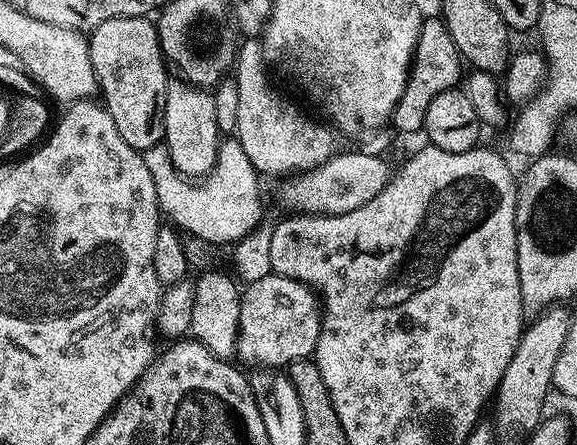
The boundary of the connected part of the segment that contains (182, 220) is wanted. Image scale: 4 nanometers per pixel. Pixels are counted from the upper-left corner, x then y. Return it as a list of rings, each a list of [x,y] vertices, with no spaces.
[[[227,138],[220,143],[215,171],[200,180],[180,174],[163,144],[146,148],[142,154],[149,174],[153,174],[153,186],[157,186],[159,211],[166,219],[168,216],[173,220],[180,233],[196,236],[207,244],[234,246],[265,216],[263,196],[259,193],[260,173],[256,172],[253,162],[249,162],[249,154],[245,154],[238,138]]]

